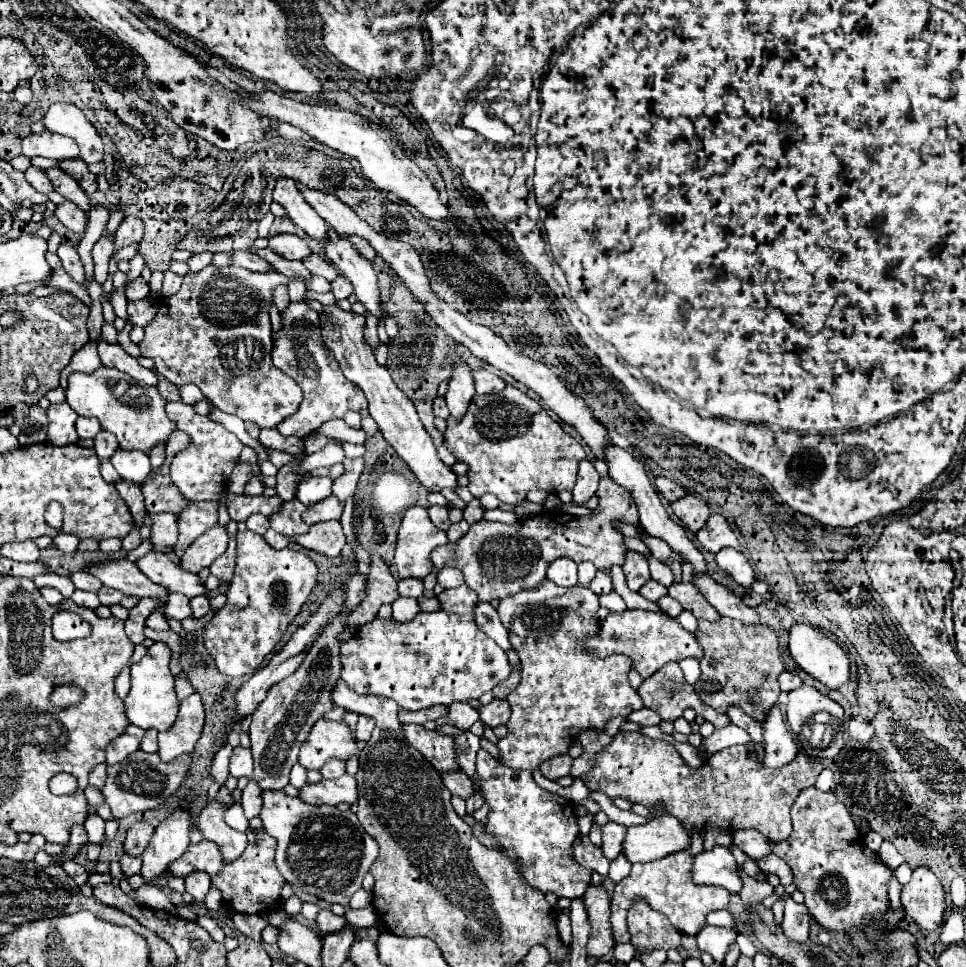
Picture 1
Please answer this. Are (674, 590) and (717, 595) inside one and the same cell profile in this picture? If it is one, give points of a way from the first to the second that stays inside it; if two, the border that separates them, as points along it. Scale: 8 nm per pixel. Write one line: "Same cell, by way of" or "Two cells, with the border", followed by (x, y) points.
Two cells, with the border (695, 573), (694, 582), (696, 586), (704, 595), (704, 598), (708, 600), (709, 605), (712, 605), (723, 617)

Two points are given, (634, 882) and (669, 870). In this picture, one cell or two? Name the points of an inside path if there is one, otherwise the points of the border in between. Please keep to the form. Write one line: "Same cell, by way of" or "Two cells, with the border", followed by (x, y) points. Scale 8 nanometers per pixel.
Same cell, by way of (651, 874)

